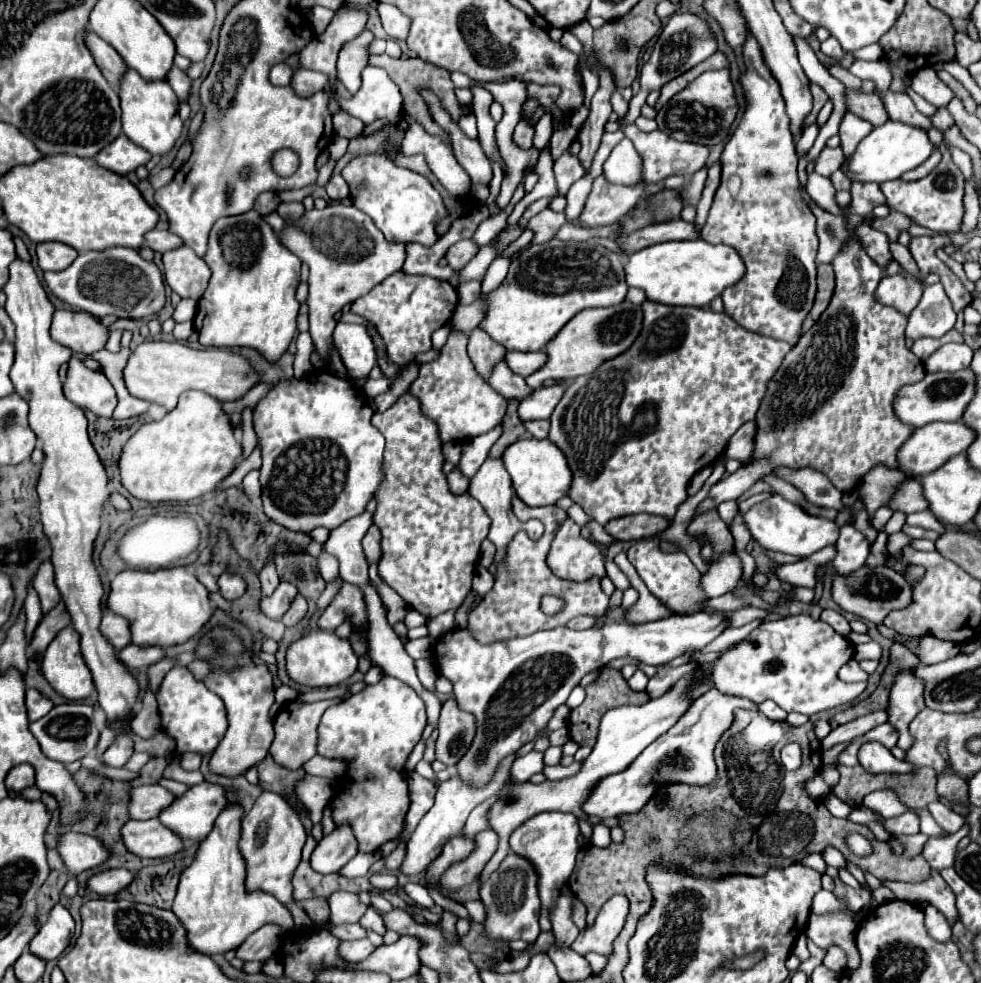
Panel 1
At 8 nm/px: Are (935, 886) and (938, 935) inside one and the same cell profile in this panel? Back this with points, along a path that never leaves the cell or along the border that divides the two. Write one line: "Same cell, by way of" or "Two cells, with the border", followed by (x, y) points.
Two cells, with the border (923, 905), (931, 904), (937, 906), (945, 914), (948, 924), (950, 925)

